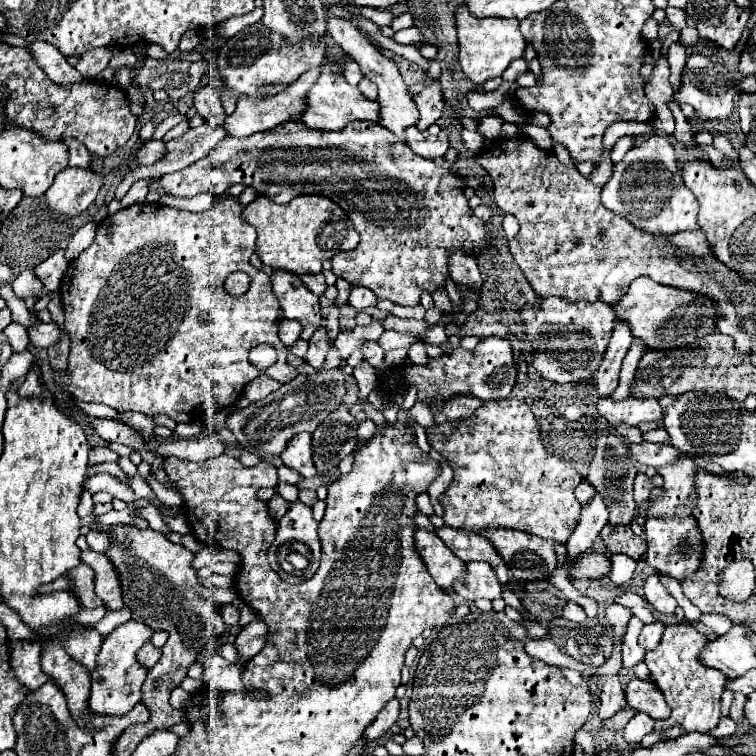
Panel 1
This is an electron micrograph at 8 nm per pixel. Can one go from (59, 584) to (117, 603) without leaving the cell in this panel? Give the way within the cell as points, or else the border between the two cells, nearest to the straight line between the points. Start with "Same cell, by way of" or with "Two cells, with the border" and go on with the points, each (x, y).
Two cells, with the border (82, 564), (89, 565), (89, 567), (91, 567), (92, 569), (92, 572), (94, 572), (94, 590), (95, 593), (104, 601), (105, 605)

